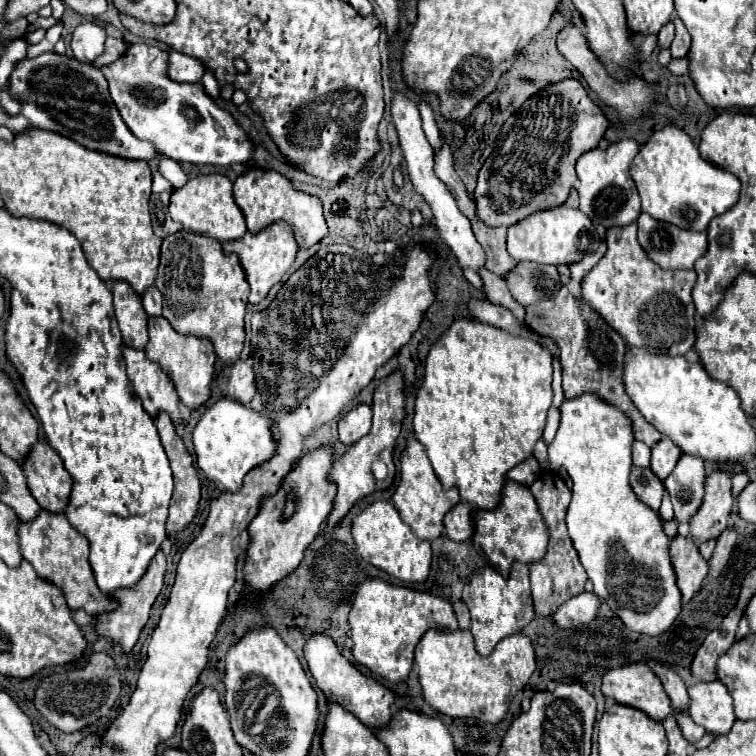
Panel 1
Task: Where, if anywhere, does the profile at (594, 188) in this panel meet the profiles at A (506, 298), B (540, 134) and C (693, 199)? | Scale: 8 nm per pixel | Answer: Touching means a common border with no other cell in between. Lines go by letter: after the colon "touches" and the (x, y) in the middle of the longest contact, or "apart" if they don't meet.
A: apart
B: touches (576, 163)
C: touches (634, 181)

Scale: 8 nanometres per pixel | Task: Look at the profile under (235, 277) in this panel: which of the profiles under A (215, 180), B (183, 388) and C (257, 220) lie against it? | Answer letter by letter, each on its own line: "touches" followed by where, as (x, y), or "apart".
A: touches (203, 235)
B: touches (192, 334)
C: apart

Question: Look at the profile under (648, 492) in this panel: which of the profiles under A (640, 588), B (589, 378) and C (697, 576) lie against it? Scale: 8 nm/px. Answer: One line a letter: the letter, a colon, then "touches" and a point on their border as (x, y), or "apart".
A: touches (635, 493)
B: apart
C: apart

